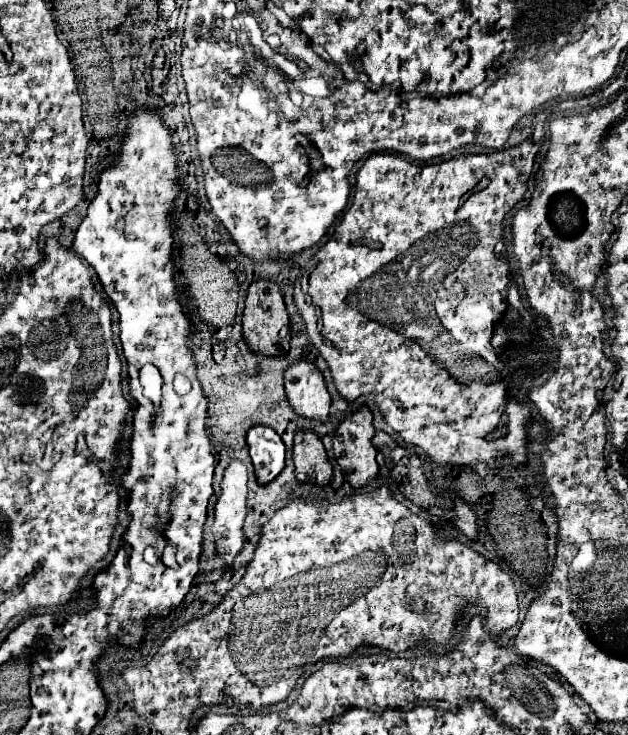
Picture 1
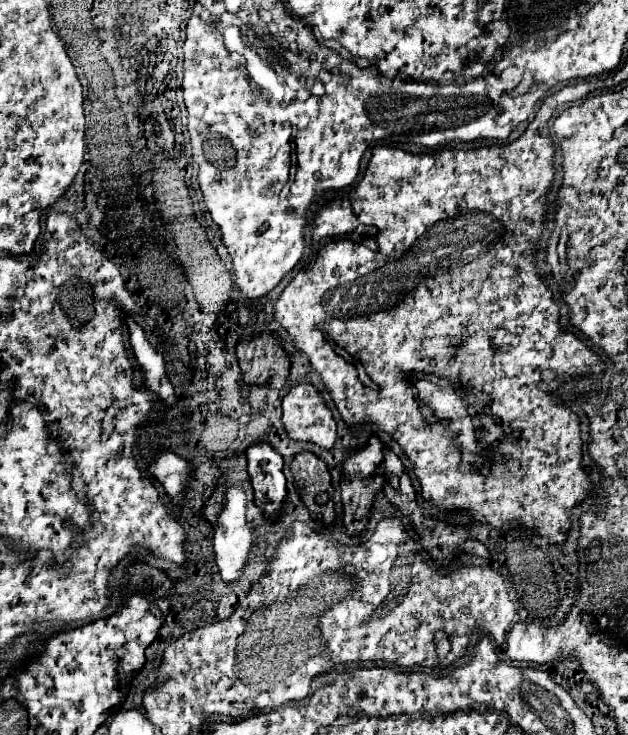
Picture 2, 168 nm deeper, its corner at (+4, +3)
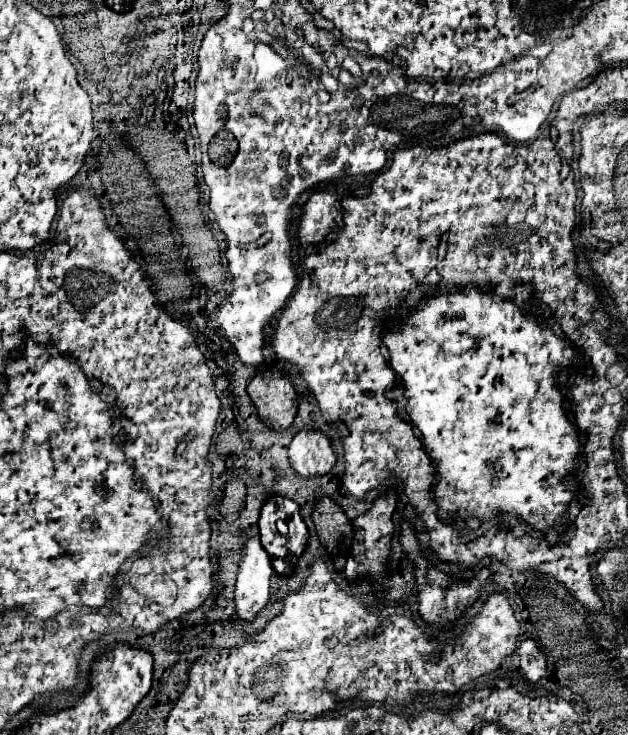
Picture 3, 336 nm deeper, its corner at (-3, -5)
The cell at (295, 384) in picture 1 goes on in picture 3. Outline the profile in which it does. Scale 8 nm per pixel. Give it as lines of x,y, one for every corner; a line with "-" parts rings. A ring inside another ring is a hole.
300,430
290,442
290,464
302,476
326,474
336,464
336,454
330,438
322,430

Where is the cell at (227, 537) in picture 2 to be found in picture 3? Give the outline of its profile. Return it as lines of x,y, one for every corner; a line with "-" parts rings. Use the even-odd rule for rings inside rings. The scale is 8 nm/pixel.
248,538
240,550
238,578
234,586
236,612
244,620
254,620
258,610
270,600
270,576
274,574
270,556
258,538

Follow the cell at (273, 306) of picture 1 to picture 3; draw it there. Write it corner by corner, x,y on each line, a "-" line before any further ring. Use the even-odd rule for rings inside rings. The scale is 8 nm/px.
256,374
248,382
248,394
258,408
262,420
266,420
274,428
288,428
294,420
298,408
298,394
288,376
280,376
278,380
272,376

